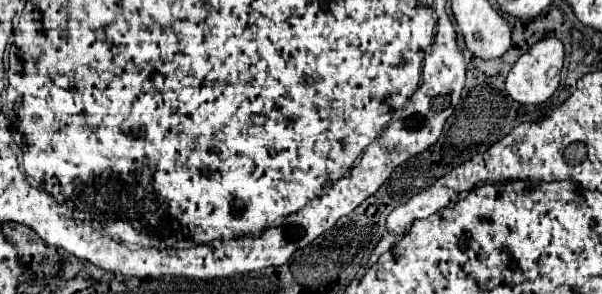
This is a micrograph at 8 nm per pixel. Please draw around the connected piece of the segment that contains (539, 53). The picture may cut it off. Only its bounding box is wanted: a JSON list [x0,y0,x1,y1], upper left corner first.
[507,38,565,104]

